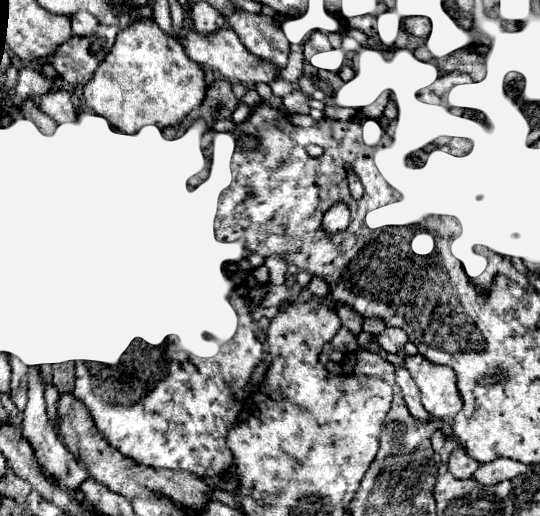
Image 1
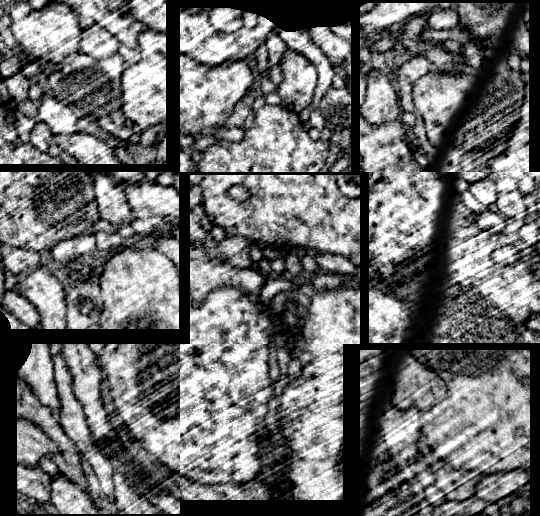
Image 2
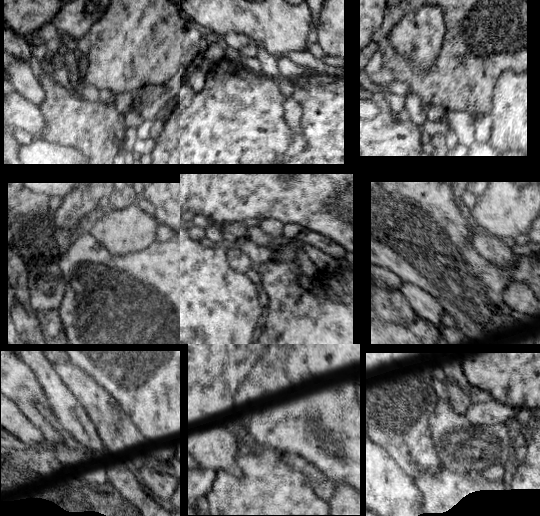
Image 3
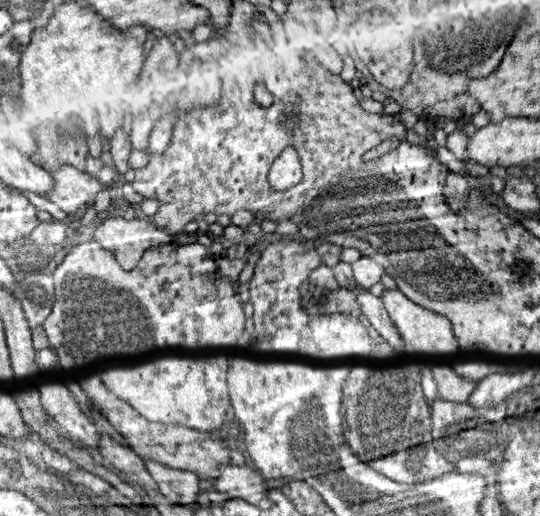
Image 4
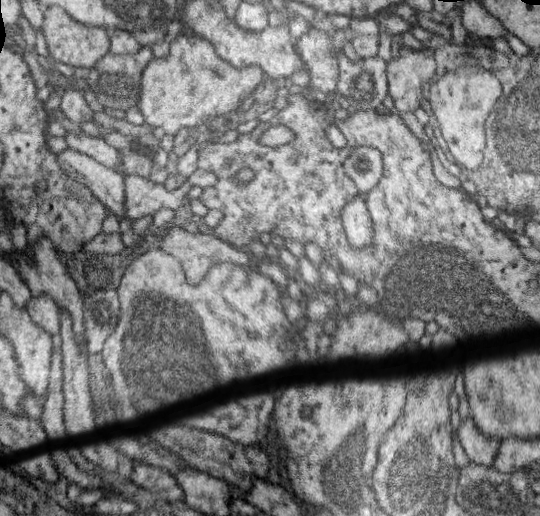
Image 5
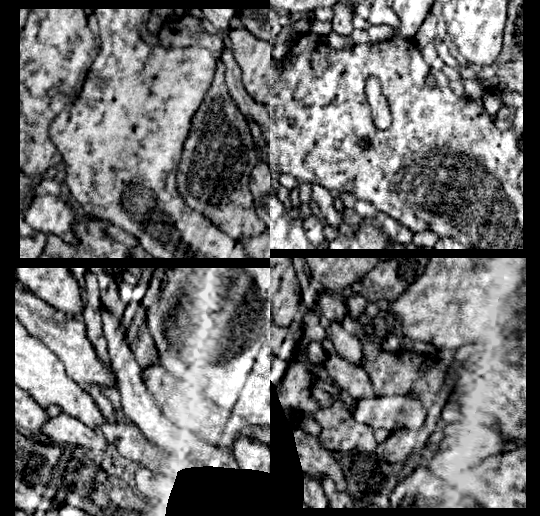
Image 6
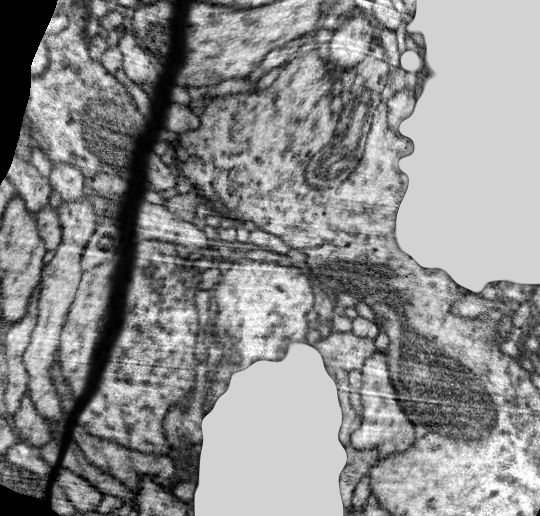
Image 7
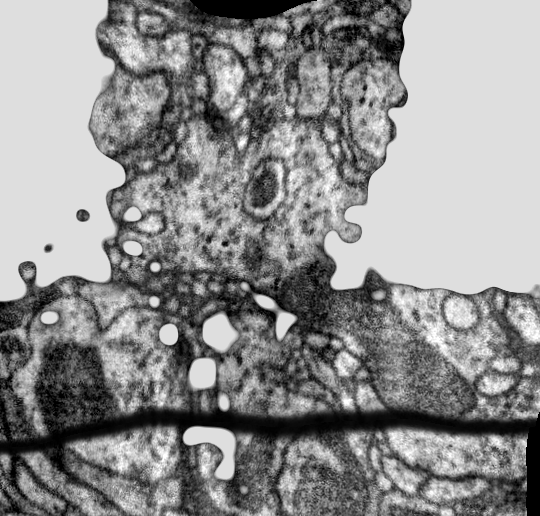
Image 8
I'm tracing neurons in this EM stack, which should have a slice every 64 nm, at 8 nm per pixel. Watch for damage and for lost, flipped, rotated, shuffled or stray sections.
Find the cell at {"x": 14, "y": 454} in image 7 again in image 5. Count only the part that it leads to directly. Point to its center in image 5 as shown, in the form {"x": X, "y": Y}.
{"x": 113, "y": 505}

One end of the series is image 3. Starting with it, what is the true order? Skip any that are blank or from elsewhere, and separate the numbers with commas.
3, 6, 1, 4, 5, 8, 2, 7

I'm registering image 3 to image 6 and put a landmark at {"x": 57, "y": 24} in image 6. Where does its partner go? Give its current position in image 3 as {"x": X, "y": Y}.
{"x": 219, "y": 288}

